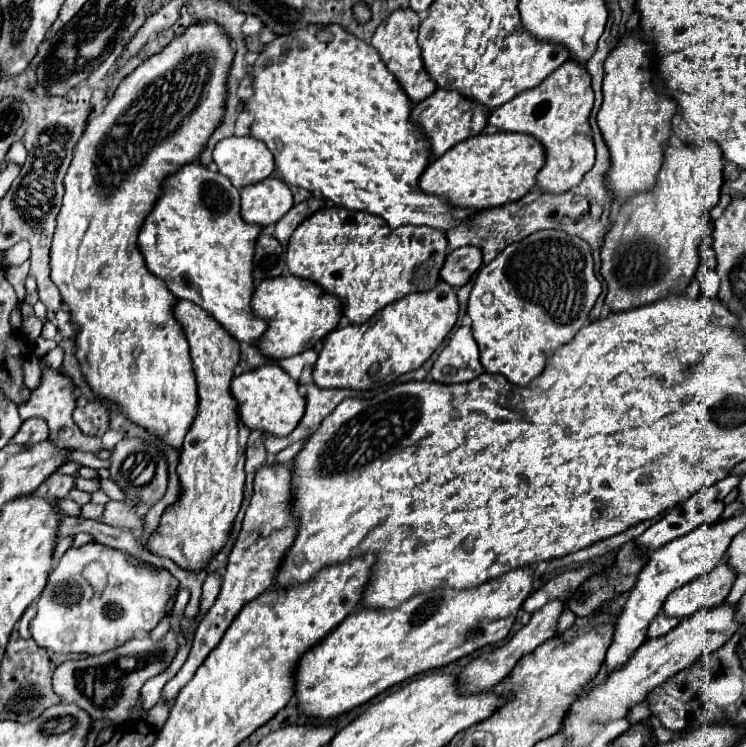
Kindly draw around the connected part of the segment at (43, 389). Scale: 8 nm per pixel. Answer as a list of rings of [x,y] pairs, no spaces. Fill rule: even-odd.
[[[45,369],[43,371],[43,381],[39,385],[39,389],[31,391],[31,397],[27,403],[23,403],[19,407],[19,415],[21,419],[31,419],[31,417],[41,417],[47,421],[49,425],[49,439],[53,439],[53,443],[57,443],[59,447],[69,447],[69,449],[79,449],[79,451],[91,451],[91,453],[99,453],[103,447],[99,437],[87,437],[81,433],[81,429],[75,425],[75,421],[71,419],[71,413],[75,409],[75,397],[73,397],[75,385],[71,381],[69,375],[61,373],[59,369]]]

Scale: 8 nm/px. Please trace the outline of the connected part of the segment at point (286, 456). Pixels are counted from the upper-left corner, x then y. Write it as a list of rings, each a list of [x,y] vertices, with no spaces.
[[[301,439],[301,441],[297,441],[297,443],[293,443],[289,449],[283,449],[277,457],[275,457],[275,463],[287,463],[287,461],[291,461],[301,449],[303,449],[303,445],[305,445],[305,441]]]

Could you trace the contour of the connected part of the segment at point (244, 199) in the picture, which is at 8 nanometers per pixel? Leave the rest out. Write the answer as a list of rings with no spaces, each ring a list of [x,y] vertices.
[[[267,177],[241,189],[241,217],[261,227],[277,223],[293,207],[293,195],[285,181]]]

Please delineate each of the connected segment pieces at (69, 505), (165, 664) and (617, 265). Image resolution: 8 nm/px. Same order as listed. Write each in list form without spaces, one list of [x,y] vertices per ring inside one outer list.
[[[57,499],[56,505],[63,515],[81,517],[81,506],[74,501]]]
[[[167,631],[159,641],[143,635],[143,639],[131,639],[129,643],[125,643],[125,647],[117,647],[113,651],[107,651],[105,655],[93,655],[57,665],[53,671],[53,689],[57,691],[57,695],[61,695],[63,703],[79,705],[81,709],[89,711],[93,719],[107,719],[115,725],[125,723],[139,701],[139,693],[145,681],[167,671],[177,651],[177,631]]]
[[[707,139],[701,143],[683,145],[667,143],[663,151],[665,159],[655,187],[629,197],[621,205],[615,223],[603,237],[605,243],[601,249],[601,275],[609,289],[605,303],[611,307],[611,311],[635,309],[663,299],[669,293],[683,293],[699,267],[699,245],[707,237],[707,229],[711,229],[709,211],[719,203],[723,185],[723,155],[719,145]]]

